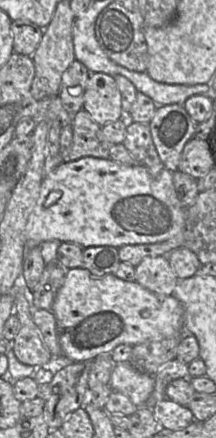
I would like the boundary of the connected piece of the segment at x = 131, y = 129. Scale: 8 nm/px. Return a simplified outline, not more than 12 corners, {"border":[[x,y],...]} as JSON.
{"border":[[129,122],[123,145],[149,169],[163,169],[149,124]]}

